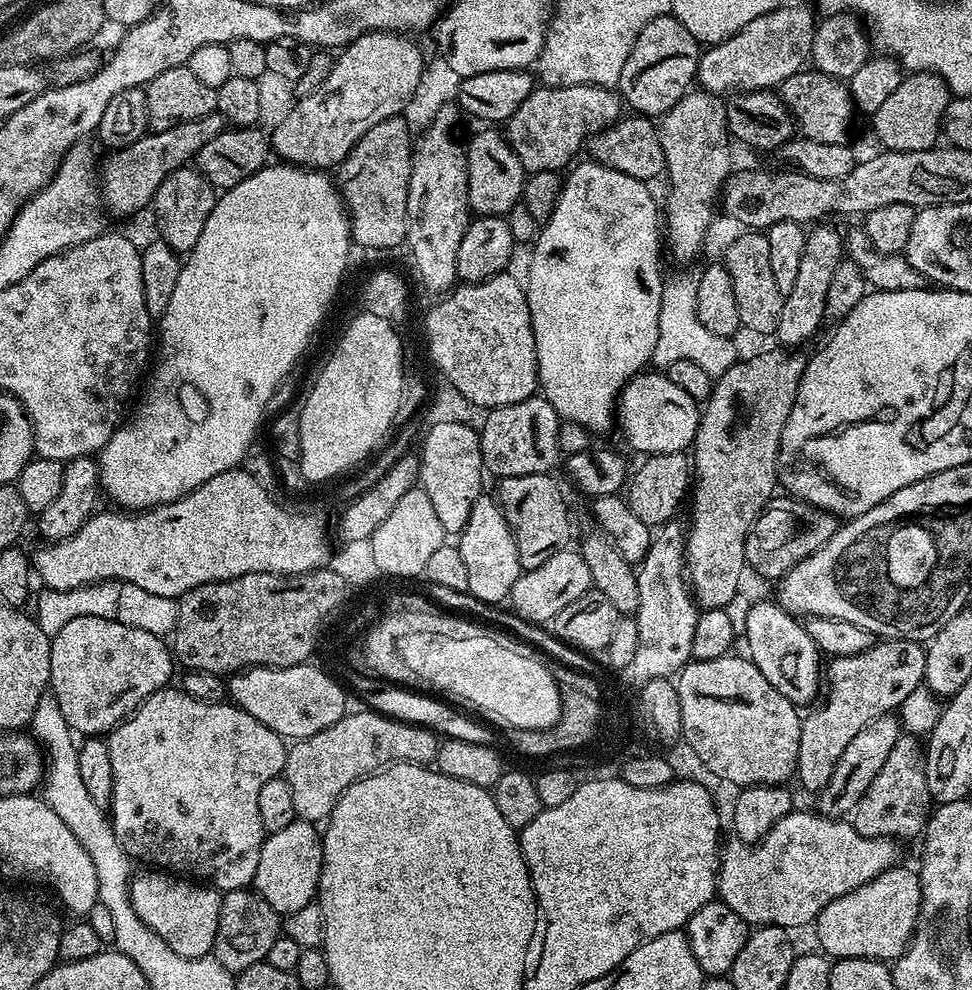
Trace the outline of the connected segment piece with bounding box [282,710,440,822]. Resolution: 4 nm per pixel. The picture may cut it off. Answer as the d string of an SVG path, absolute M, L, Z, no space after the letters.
M371 710L344 717L334 726L288 748L283 777L290 782L297 817L313 822L327 821L338 798L356 780L377 771L378 766L390 764L421 764L428 766L438 754L440 740L431 728L392 720Z

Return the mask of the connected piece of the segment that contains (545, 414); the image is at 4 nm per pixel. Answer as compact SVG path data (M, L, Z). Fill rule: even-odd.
M543 398L523 400L510 406L493 408L487 413L484 425L479 425L482 462L493 477L525 476L526 474L551 473L556 459L561 459L559 428L561 418Z

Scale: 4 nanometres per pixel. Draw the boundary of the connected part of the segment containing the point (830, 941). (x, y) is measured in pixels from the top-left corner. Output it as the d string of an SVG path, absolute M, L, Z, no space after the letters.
M897 866L878 874L878 878L866 882L864 886L858 886L858 890L850 890L850 894L834 898L830 906L820 911L814 921L816 940L820 943L819 951L829 958L870 958L895 962L912 941L916 923L920 921L920 903L923 897L919 871L912 869L911 872L908 868Z

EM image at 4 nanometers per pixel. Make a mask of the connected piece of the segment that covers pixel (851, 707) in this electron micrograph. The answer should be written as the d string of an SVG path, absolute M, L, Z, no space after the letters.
M884 638L873 643L872 647L862 654L834 656L827 661L826 692L828 688L828 697L824 701L821 699L811 709L813 712L809 716L805 715L800 722L796 776L806 791L819 794L826 786L826 782L830 782L830 774L834 774L834 768L838 766L838 760L845 753L846 746L862 731L862 726L870 726L870 722L895 713L899 709L900 703L912 691L924 684L925 666L924 648L917 641L894 640L891 638Z

